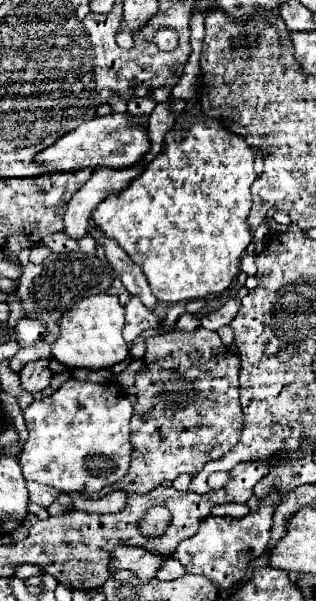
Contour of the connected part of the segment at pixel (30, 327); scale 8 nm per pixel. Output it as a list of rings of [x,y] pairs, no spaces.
[[[22,318],[16,324],[16,340],[18,340],[20,350],[24,350],[28,346],[34,346],[44,334],[46,334],[46,324],[40,324],[38,320]]]

